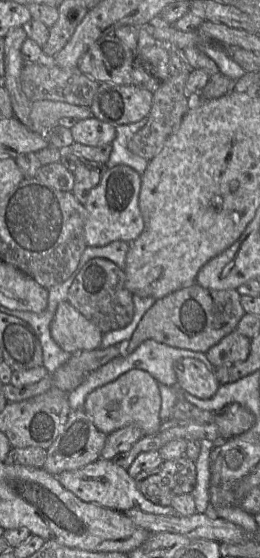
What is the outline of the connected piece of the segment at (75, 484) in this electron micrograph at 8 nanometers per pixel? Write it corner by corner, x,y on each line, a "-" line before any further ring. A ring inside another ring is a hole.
99,458
82,468
63,471
56,477
65,489
85,502
97,503
120,512
139,509
157,515
172,516
177,514
171,506
159,506
147,500
137,489
134,479
128,475
127,470
115,464
112,460

